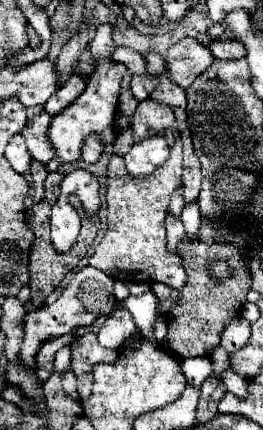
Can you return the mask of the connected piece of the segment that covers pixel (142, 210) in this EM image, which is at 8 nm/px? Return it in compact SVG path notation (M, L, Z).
M176 141L168 161L146 179L130 177L122 159L114 155L110 157L105 178L106 195L100 196L100 211L96 215L100 231L76 267L80 266L82 269L90 263L92 267L116 277L118 281L148 281L148 283L162 281L178 291L186 285L186 271L182 259L166 251L166 227L164 227L170 197L174 195L176 189L182 187L182 153L178 145L180 143Z

